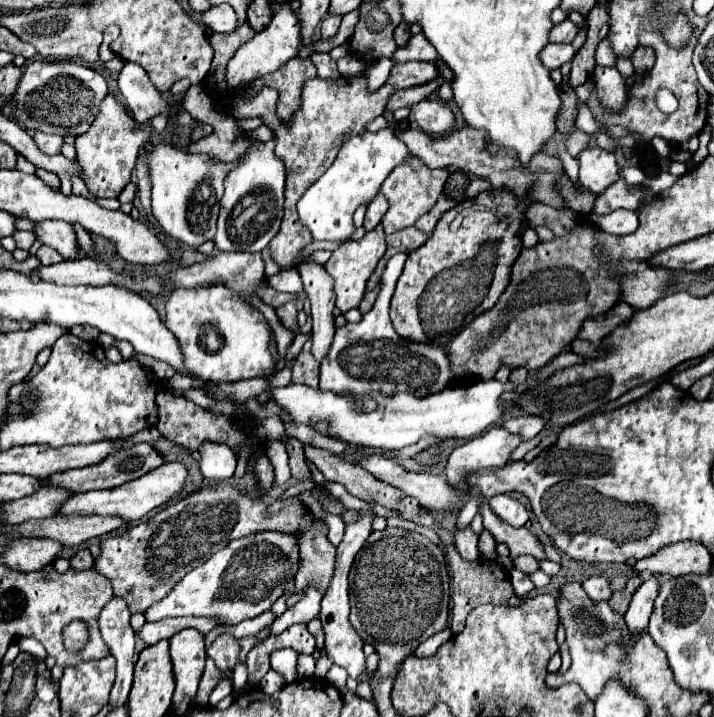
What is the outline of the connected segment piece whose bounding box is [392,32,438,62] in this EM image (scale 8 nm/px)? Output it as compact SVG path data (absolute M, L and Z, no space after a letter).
M416 34L410 38L410 42L404 48L398 48L394 54L394 62L408 62L408 60L424 60L424 62L434 62L438 58L436 50L432 44L424 38L424 34Z

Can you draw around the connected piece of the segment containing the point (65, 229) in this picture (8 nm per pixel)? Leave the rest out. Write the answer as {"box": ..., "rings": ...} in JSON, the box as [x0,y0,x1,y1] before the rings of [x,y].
{"box":[36,220,82,260],"rings":[[[44,220],[44,222],[38,224],[36,238],[42,244],[58,250],[64,260],[78,260],[78,258],[82,258],[80,248],[78,248],[76,232],[74,232],[72,224],[68,224],[68,222]]]}

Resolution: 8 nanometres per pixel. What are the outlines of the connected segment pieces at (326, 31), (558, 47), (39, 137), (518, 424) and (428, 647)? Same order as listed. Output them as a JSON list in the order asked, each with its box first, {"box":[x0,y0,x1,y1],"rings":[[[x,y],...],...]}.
[{"box":[320,14,342,38],"rings":[[[328,14],[324,20],[322,20],[322,24],[320,24],[320,32],[322,32],[322,38],[330,38],[330,36],[334,36],[336,32],[338,32],[338,26],[340,26],[340,22],[342,22],[342,16],[336,16],[336,14]]]},{"box":[540,44,574,70],"rings":[[[548,44],[542,54],[540,54],[540,60],[546,68],[554,70],[554,68],[560,68],[564,62],[572,60],[574,58],[574,46],[572,44]]]},{"box":[34,132,64,154],"rings":[[[34,132],[34,142],[38,144],[38,148],[44,154],[60,154],[60,148],[64,144],[62,136],[54,136],[54,134],[44,134],[44,132]]]},{"box":[502,416,544,440],"rings":[[[514,416],[514,418],[508,418],[504,420],[502,424],[508,432],[514,432],[514,434],[520,434],[524,440],[532,440],[544,426],[544,418],[534,418],[534,416]]]},{"box":[416,628,452,658],"rings":[[[444,628],[442,632],[438,632],[438,634],[434,634],[432,638],[428,638],[426,642],[422,642],[418,648],[416,648],[416,656],[420,656],[420,658],[424,658],[424,656],[432,656],[448,638],[452,636],[452,632],[450,632],[450,628]]]}]

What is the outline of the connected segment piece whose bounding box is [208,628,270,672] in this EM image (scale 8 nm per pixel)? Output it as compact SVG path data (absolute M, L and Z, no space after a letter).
M264 628L260 634L256 636L248 636L248 638L232 638L232 636L220 636L218 640L212 642L212 646L208 648L208 656L216 662L220 672L226 670L234 670L238 662L246 660L246 654L250 652L250 648L258 642L268 638L270 628Z

